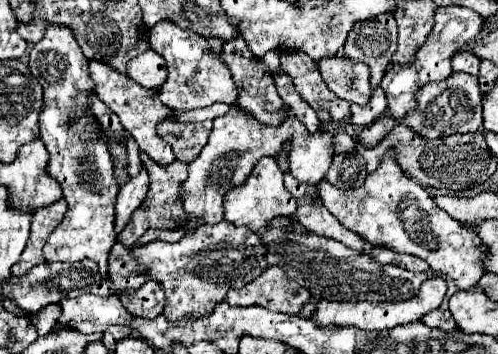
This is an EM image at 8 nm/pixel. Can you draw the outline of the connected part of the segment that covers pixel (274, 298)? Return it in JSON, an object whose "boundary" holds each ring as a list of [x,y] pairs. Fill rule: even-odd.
{"boundary":[[[269,266],[247,286],[227,292],[227,302],[231,306],[261,306],[285,314],[299,314],[309,298],[311,292],[307,288],[287,278],[287,274],[275,266]]]}

